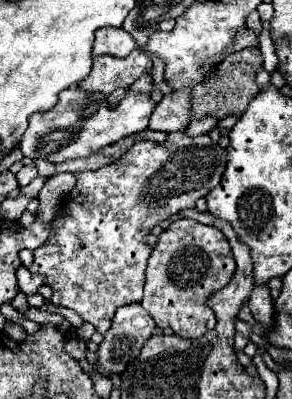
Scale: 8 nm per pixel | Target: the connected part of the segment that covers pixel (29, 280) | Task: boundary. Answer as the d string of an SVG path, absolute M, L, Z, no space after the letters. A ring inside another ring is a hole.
M18 268L16 276L18 276L18 288L20 288L20 292L24 292L26 296L36 294L36 292L38 292L38 288L46 284L46 278L30 274L30 272L28 272L28 268Z

